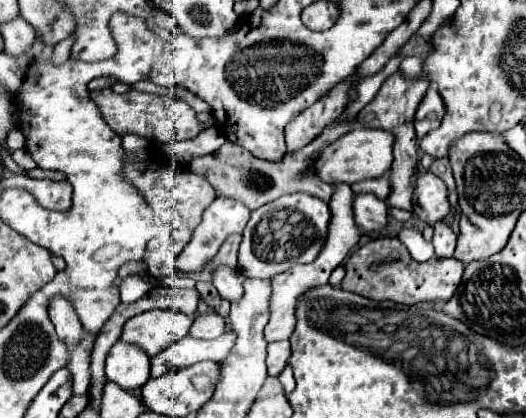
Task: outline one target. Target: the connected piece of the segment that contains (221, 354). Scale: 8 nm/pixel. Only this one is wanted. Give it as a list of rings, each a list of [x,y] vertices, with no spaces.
[[[229,331],[217,339],[211,339],[211,341],[185,337],[177,343],[173,343],[163,353],[151,357],[151,377],[165,375],[167,371],[179,371],[183,367],[189,367],[189,365],[193,365],[197,361],[205,361],[205,359],[223,361],[229,355],[233,345],[235,345],[233,331]]]

